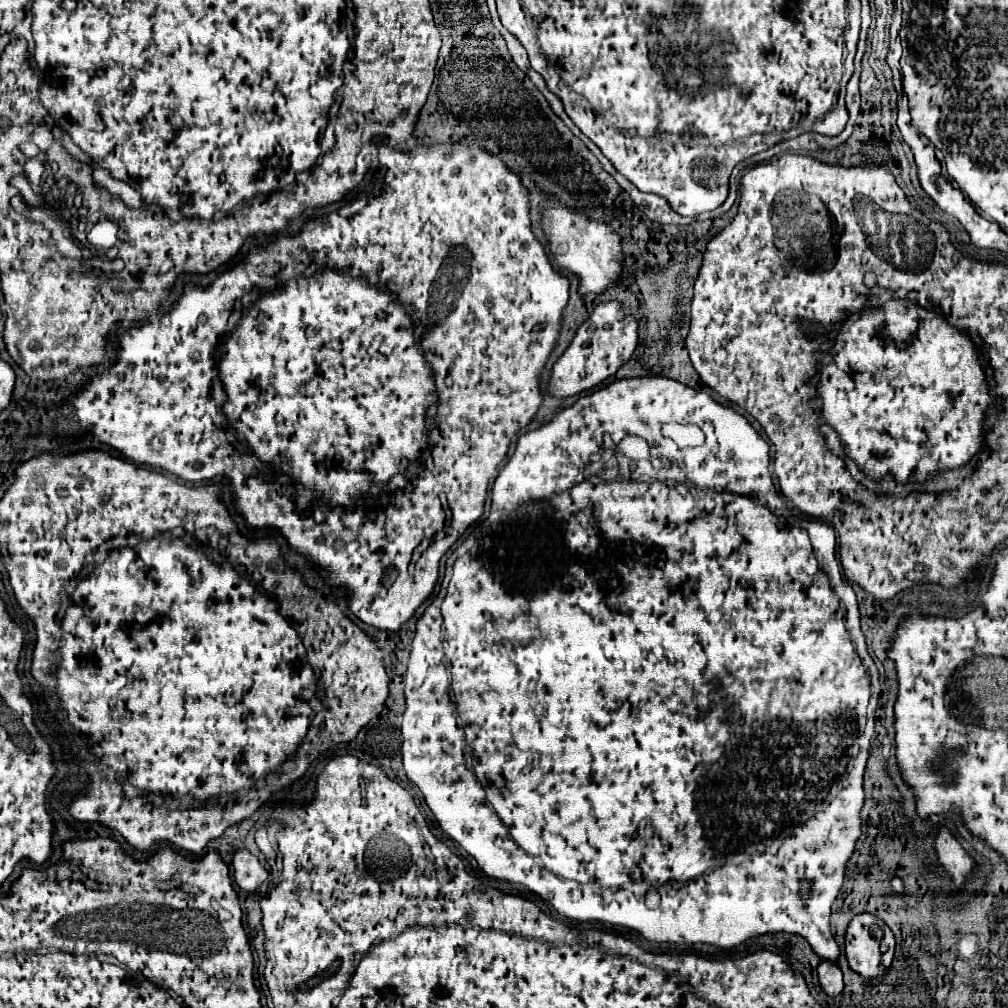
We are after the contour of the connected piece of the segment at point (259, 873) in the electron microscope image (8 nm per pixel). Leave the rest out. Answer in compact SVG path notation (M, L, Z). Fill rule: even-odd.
M246 848L236 850L232 864L234 864L234 880L244 892L254 892L268 878L264 866Z

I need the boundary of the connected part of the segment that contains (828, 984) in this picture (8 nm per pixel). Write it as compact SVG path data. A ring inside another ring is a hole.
M822 960L818 964L818 978L820 978L820 986L822 990L828 994L828 996L838 996L844 988L844 982L842 982L842 970L838 968L836 962L828 962L828 960Z

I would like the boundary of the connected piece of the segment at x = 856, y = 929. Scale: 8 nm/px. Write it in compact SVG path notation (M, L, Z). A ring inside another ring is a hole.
M856 914L846 930L846 958L854 972L874 978L890 968L894 956L894 936L890 928L874 914ZM886 944L886 952L882 952Z

